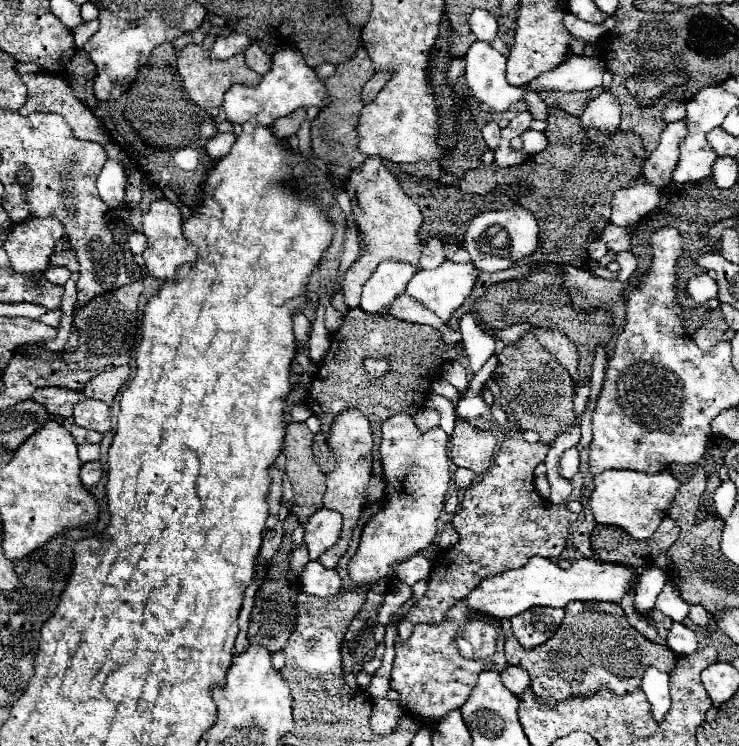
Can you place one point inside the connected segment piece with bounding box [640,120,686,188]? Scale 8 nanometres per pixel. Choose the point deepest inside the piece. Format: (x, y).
(657, 169)

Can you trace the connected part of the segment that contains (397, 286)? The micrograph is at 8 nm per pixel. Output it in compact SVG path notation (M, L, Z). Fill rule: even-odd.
M382 262L372 278L362 286L360 308L368 314L374 314L390 306L400 294L404 294L412 276L414 266L404 266L402 262Z

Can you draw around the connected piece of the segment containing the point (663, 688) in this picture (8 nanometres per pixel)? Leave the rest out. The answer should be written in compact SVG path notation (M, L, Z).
M648 668L642 678L642 690L652 706L652 718L660 724L670 710L670 692L668 692L668 674L662 674L654 668Z

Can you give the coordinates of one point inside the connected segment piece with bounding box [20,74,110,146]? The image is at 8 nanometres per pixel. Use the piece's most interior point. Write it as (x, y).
(45, 93)

